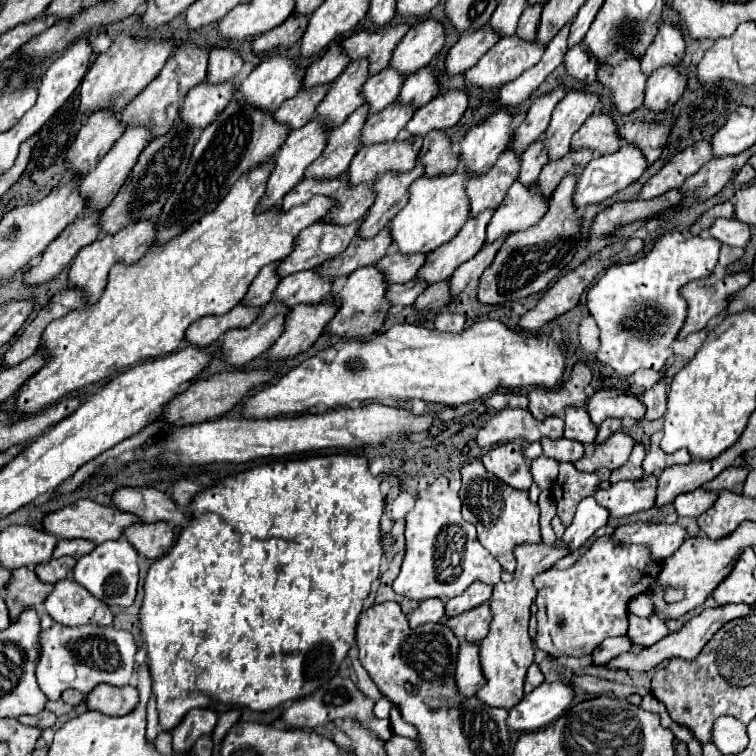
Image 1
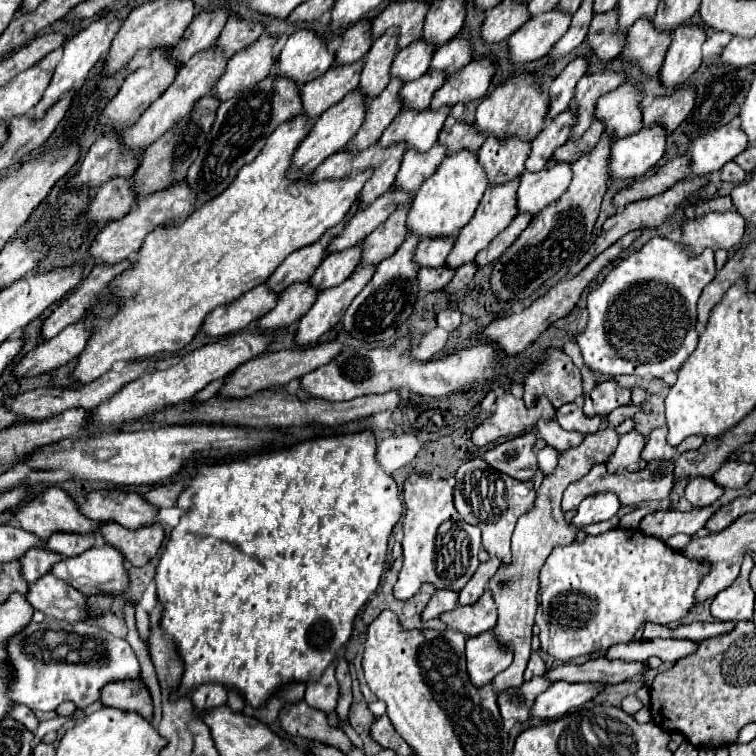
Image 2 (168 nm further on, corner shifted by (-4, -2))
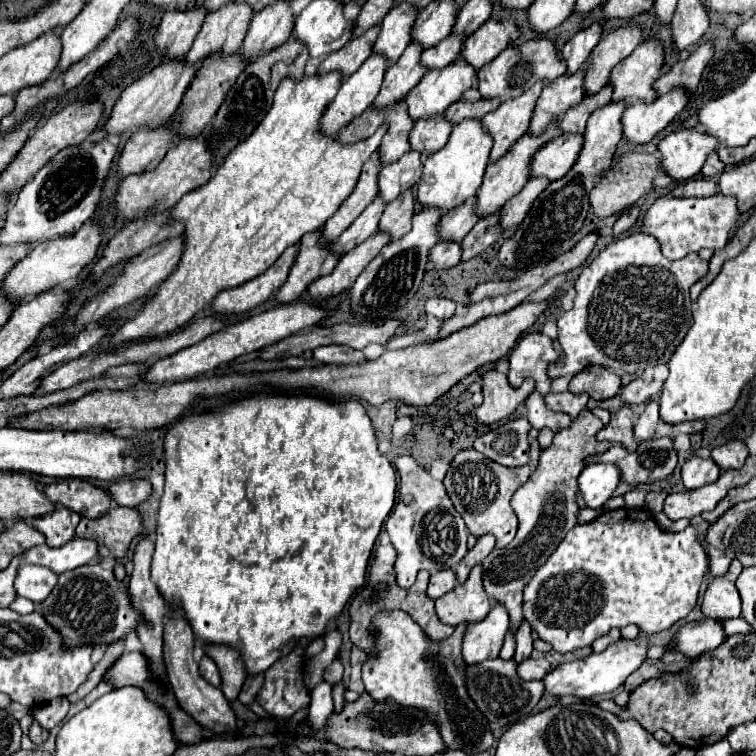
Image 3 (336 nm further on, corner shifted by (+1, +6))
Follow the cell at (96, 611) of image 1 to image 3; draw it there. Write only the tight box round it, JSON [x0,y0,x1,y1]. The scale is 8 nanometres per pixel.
[15,564,57,604]

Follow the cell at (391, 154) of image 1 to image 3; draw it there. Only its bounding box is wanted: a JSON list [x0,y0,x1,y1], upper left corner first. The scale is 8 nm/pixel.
[405,64,475,122]

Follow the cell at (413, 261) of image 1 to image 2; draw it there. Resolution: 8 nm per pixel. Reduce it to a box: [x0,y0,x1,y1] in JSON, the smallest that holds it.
[416,238,456,268]

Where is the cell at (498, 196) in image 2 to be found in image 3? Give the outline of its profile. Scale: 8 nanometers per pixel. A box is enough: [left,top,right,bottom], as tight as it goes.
[475,124,559,218]

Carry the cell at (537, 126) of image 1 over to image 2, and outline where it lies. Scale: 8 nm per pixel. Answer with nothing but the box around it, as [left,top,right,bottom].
[548,56,588,120]

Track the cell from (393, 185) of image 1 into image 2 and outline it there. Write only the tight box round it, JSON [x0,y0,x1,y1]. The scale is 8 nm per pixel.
[394,144,446,192]

